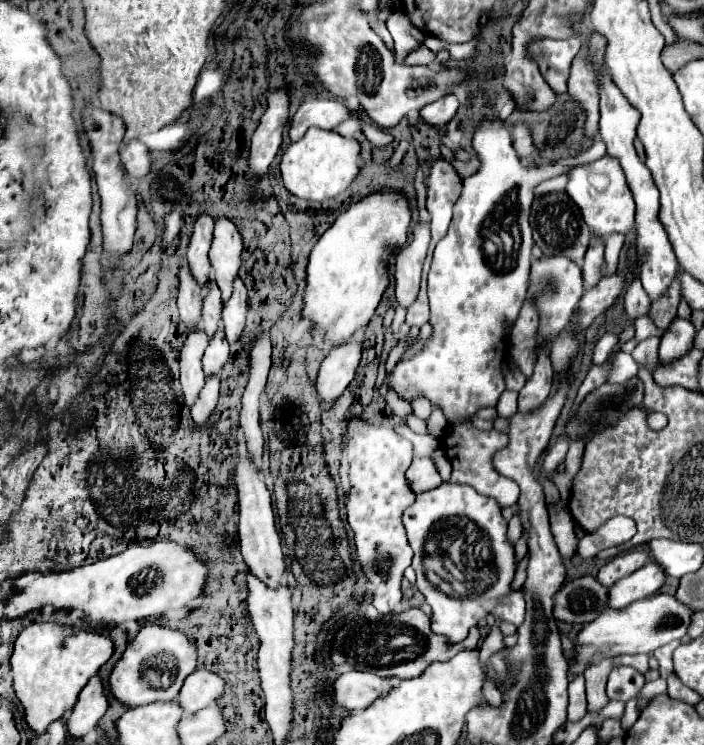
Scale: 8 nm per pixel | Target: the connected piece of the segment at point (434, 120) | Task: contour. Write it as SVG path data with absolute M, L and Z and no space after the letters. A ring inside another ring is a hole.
M452 94L452 96L446 96L446 98L438 100L438 102L432 102L430 106L424 106L424 108L420 110L420 118L422 118L426 124L430 124L430 126L440 128L440 126L446 126L446 124L454 118L458 106L460 106L460 104L458 104L456 96Z

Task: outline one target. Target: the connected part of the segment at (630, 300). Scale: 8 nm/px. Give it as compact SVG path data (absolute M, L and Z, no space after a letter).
M634 278L626 288L624 308L626 308L626 312L648 312L648 308L650 308L650 296L646 294L646 290L642 288L638 278Z

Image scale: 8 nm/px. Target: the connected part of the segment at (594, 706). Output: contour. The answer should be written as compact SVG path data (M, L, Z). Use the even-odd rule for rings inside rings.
M606 658L606 660L590 666L590 670L586 670L586 674L584 674L586 696L588 696L588 712L592 712L592 714L598 714L608 704L606 680L608 680L608 674L612 668L614 668L614 660Z

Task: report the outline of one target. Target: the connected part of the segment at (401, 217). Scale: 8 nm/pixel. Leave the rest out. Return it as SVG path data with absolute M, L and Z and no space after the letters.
M382 188L352 204L320 236L308 262L302 318L310 318L316 328L326 328L330 344L346 342L354 330L364 330L370 322L388 288L388 260L398 246L406 244L410 224L408 198L396 188Z

